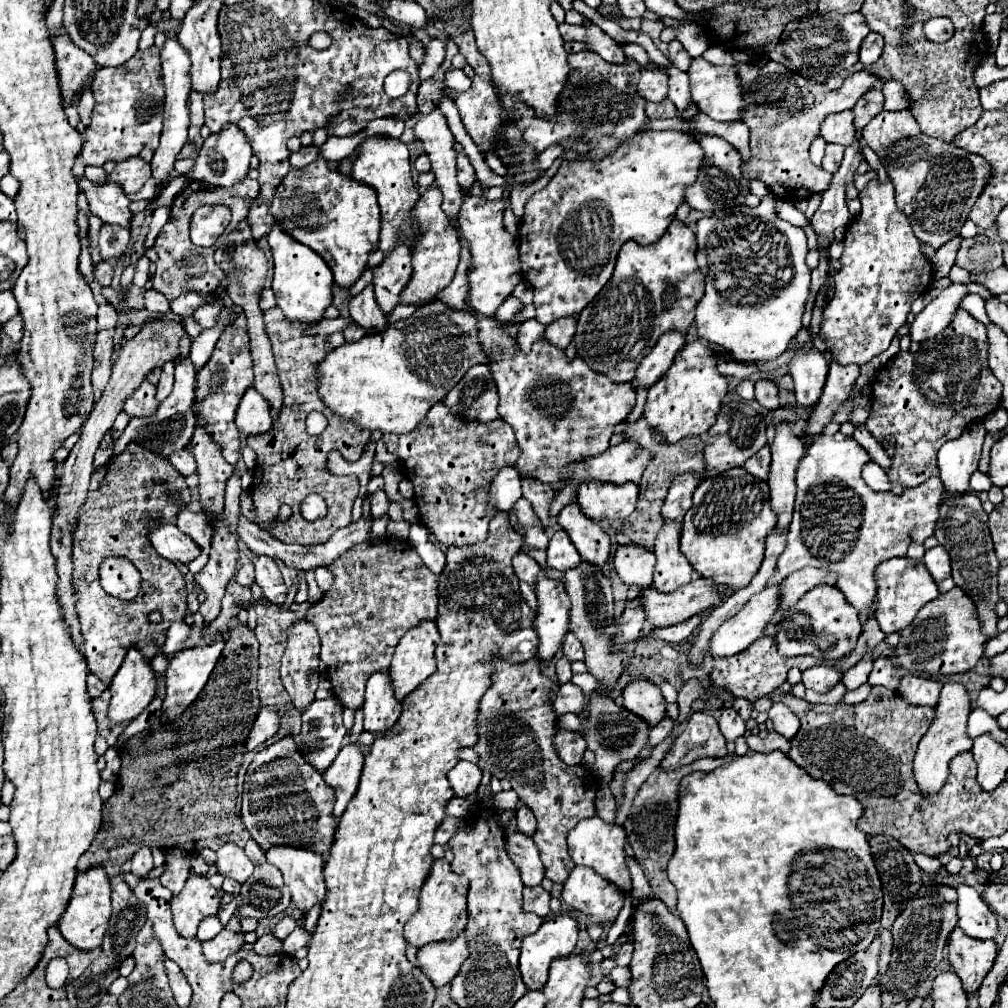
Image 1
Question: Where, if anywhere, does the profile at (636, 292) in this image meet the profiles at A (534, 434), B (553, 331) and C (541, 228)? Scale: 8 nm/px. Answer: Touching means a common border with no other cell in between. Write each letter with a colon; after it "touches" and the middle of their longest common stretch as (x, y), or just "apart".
A: touches (601, 373)
B: touches (575, 329)
C: touches (617, 259)

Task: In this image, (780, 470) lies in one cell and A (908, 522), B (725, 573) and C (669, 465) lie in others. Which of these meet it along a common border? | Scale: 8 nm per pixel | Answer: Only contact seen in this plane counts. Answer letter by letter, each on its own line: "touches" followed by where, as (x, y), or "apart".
A: touches (796, 489)
B: touches (771, 503)
C: apart

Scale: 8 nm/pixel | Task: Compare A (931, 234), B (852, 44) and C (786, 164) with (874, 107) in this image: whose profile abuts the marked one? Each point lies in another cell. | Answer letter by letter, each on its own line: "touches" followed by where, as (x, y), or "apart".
A: touches (870, 120)
B: apart
C: touches (865, 93)

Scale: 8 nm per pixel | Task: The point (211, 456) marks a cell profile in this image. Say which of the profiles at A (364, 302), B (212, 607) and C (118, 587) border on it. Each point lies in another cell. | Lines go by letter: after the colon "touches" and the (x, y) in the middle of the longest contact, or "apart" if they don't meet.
A: apart
B: touches (221, 513)
C: apart

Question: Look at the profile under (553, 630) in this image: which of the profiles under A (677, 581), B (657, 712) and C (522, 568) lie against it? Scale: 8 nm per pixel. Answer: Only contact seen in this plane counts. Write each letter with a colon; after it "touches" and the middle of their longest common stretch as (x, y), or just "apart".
A: apart
B: apart
C: touches (535, 578)

